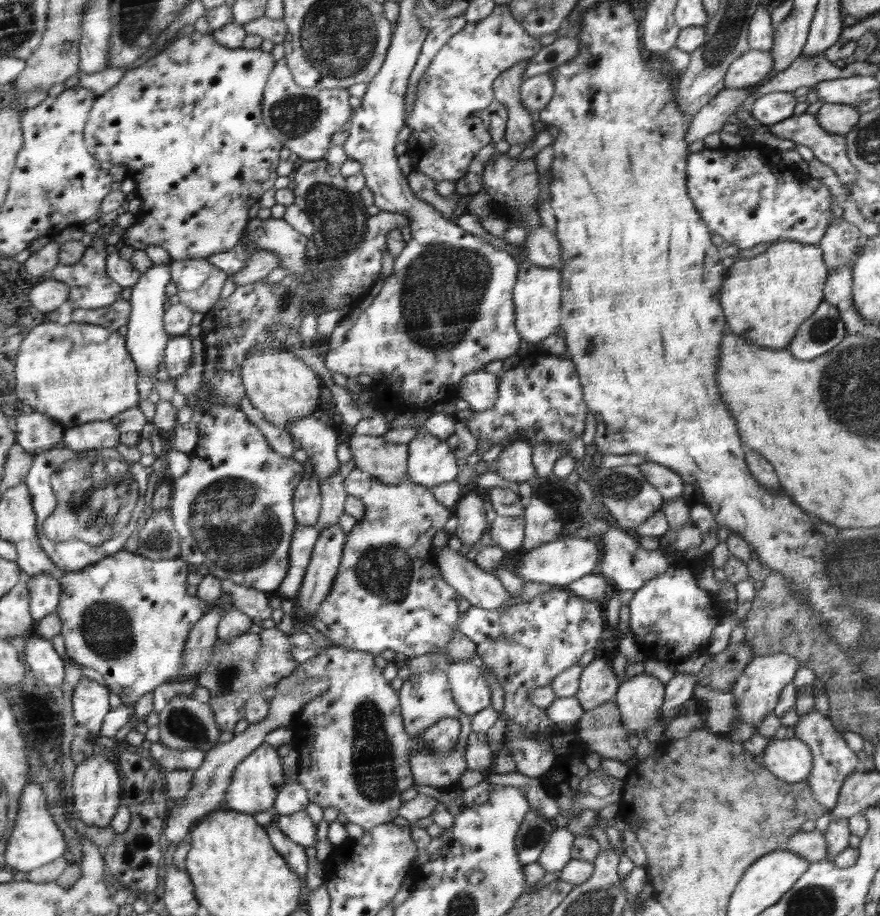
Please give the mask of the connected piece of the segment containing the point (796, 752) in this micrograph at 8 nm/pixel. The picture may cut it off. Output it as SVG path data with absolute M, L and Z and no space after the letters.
M773 738L763 750L763 765L786 782L803 781L812 768L811 750L799 738Z

